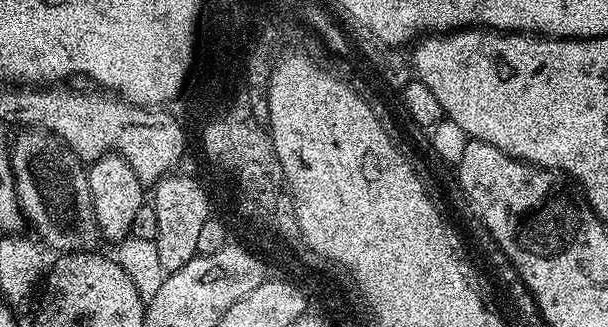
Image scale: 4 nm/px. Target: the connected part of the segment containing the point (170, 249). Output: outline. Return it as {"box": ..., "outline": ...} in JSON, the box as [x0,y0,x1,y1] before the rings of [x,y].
{"box":[152,175,212,274],"outline":[[[178,175],[166,176],[152,188],[157,223],[153,242],[160,257],[160,266],[164,266],[168,274],[180,270],[180,266],[188,266],[188,262],[192,262],[192,258],[199,255],[200,229],[204,227],[204,222],[212,219],[210,200],[206,197],[205,190],[192,177]]]}

